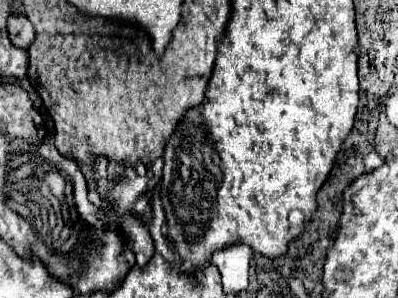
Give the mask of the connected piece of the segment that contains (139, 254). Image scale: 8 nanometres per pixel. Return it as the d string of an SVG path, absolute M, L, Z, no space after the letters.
M124 215L122 217L122 231L124 231L126 245L136 255L136 263L140 267L144 267L156 253L154 239L152 239L146 223L142 219L138 219L136 215Z

